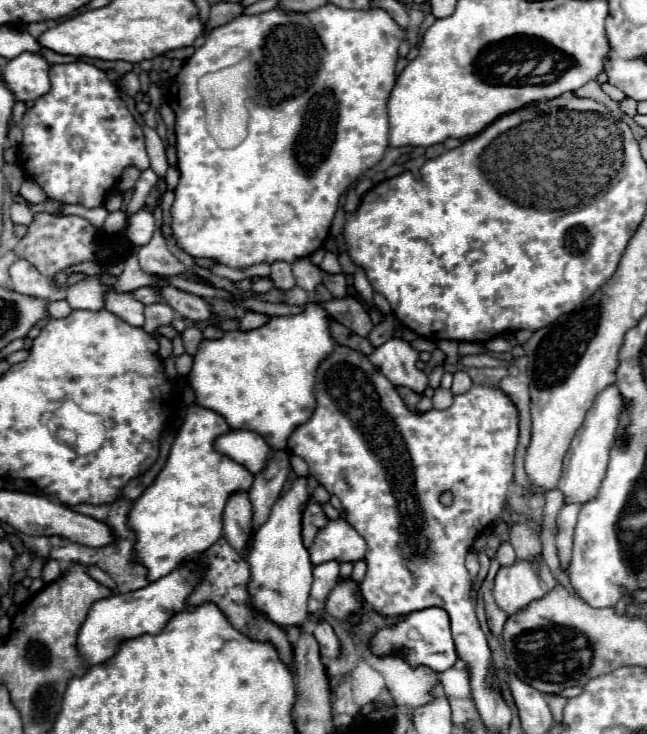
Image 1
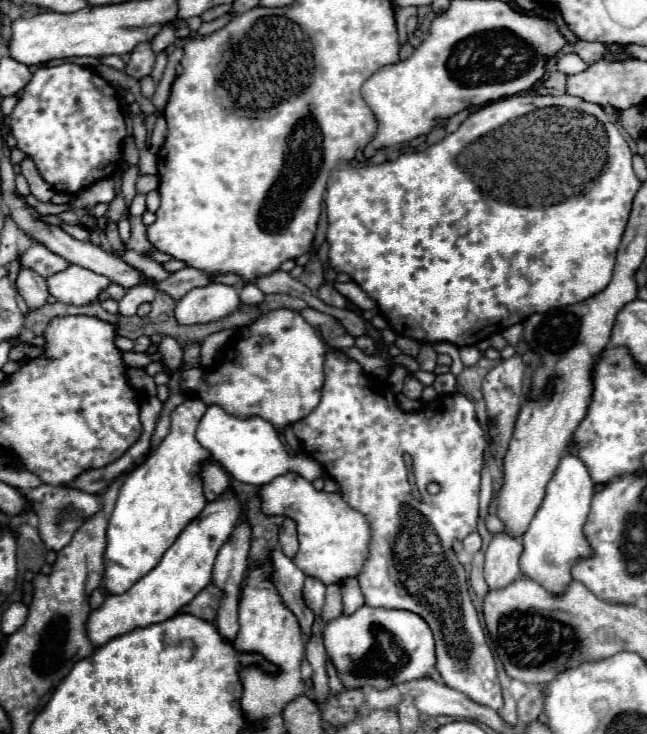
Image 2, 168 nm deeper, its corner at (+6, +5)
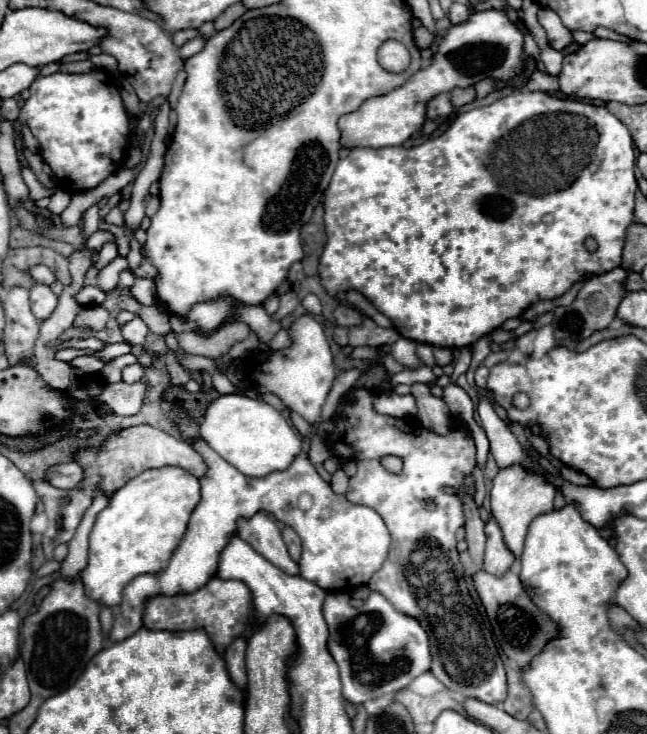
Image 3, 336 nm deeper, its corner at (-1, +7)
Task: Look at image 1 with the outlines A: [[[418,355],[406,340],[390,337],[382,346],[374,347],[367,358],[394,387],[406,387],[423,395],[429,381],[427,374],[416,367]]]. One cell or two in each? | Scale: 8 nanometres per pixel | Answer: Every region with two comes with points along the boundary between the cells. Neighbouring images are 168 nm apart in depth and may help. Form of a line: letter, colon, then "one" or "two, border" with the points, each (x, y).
A: one

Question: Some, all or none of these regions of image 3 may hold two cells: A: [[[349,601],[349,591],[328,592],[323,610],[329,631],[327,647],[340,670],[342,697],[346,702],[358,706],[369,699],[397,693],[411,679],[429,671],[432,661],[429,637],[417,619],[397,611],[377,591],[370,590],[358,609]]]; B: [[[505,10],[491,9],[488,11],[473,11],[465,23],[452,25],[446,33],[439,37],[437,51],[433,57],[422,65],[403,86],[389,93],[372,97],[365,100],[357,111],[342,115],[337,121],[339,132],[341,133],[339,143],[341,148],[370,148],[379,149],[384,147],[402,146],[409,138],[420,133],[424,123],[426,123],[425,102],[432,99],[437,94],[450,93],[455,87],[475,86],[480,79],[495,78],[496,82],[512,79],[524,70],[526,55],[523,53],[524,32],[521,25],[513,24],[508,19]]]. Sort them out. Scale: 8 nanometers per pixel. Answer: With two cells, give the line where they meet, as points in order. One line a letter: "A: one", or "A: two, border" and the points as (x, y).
A: one
B: one

